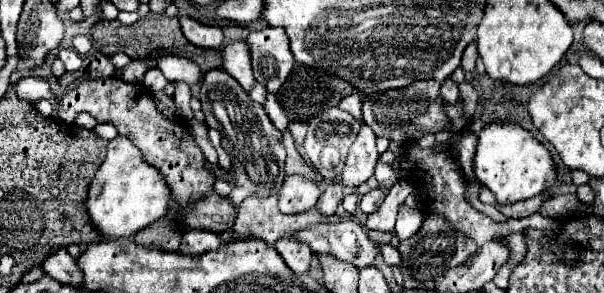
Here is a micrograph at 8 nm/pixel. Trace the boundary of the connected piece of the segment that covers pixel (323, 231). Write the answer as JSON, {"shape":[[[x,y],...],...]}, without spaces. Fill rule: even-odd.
{"shape":[[[346,220],[338,224],[314,224],[292,234],[304,242],[312,252],[328,252],[358,270],[370,266],[378,254],[378,246],[368,238],[358,222]]]}

